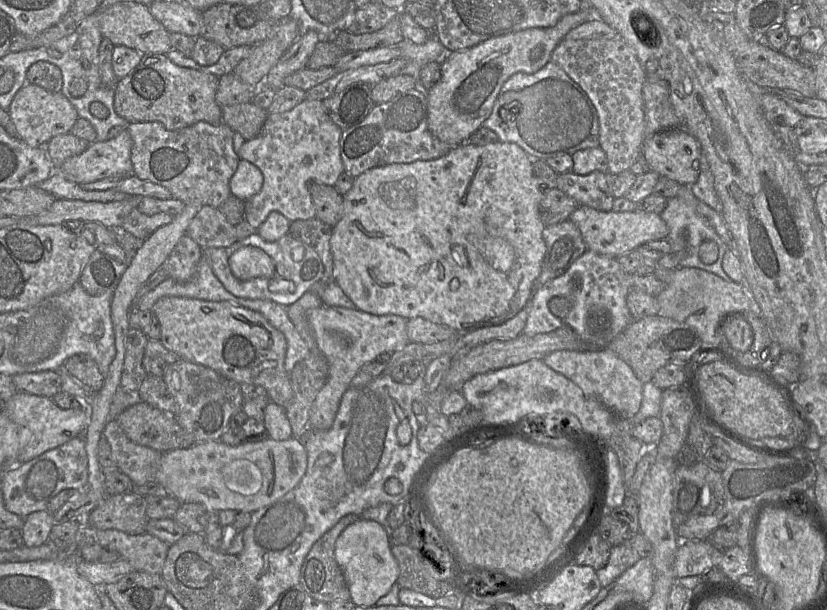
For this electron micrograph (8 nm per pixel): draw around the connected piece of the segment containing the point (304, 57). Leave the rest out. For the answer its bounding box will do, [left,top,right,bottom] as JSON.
[263,30,321,89]

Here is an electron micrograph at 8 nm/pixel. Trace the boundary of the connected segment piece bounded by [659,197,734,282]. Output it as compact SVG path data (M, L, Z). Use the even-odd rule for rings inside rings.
M679 197L669 198L666 207L659 215L668 227L667 239L670 243L676 241L682 234L686 237L681 267L699 268L721 277L726 282L734 282L722 267L723 256L729 246L692 206ZM705 241L714 241L718 247L718 257L712 264L705 264L699 258L699 248Z

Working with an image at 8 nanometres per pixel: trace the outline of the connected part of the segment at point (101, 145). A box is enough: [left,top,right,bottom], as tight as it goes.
[55,129,133,183]

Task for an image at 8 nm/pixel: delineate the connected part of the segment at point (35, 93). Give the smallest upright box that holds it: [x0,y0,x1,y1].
[9,83,78,147]

